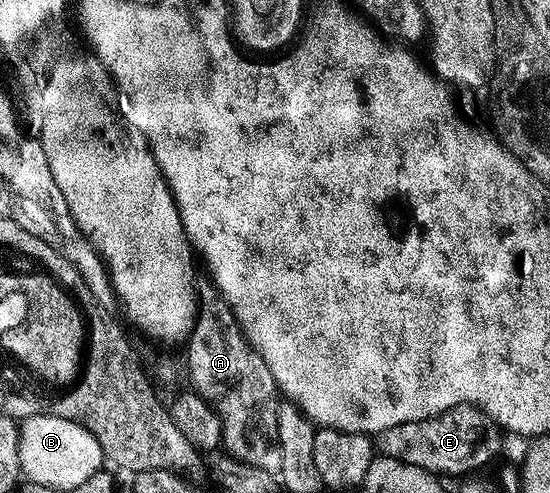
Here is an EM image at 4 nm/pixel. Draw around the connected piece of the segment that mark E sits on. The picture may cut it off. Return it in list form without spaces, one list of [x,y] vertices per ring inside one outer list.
[[[460,404],[419,422],[403,422],[376,433],[375,448],[387,458],[419,466],[438,477],[461,476],[481,468],[501,448],[502,429],[470,404]]]

